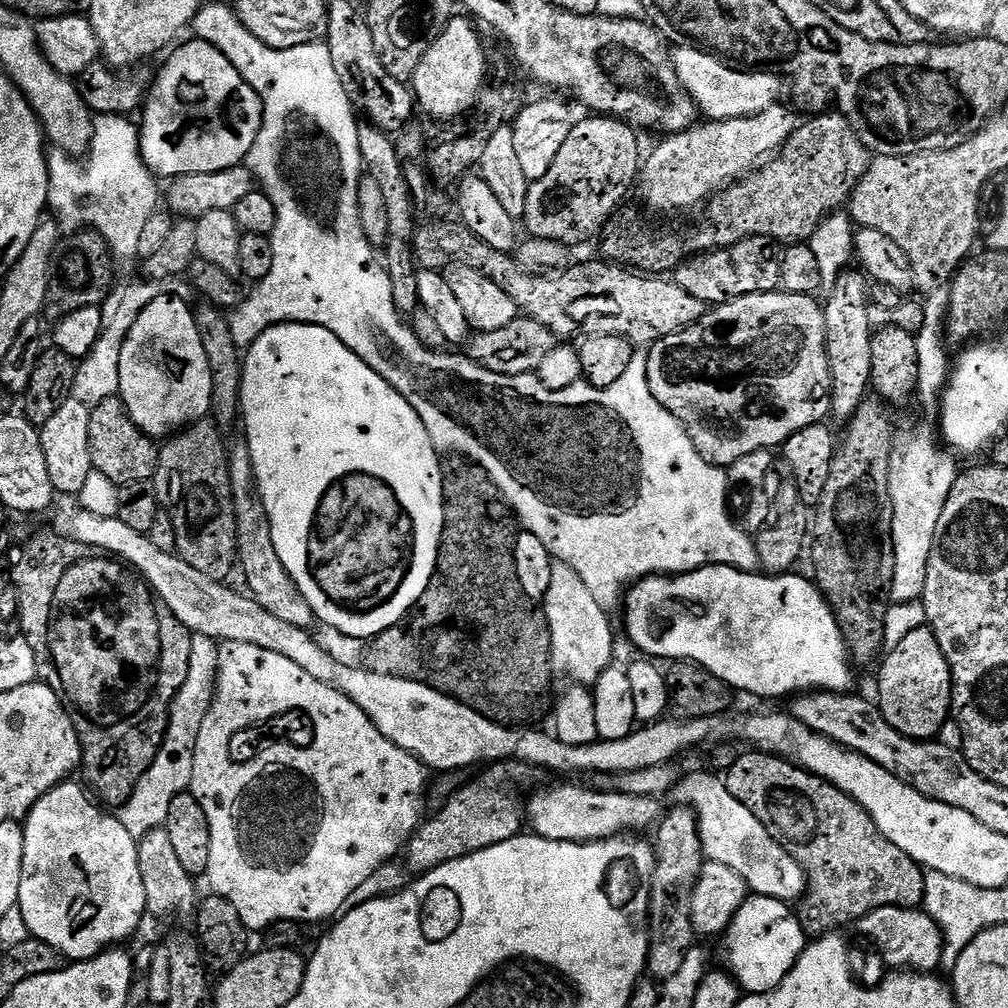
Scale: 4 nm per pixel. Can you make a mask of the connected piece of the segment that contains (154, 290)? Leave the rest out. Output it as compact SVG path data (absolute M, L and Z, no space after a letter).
M143 278L137 284L132 284L120 296L116 304L116 313L107 317L104 329L100 331L100 337L91 352L79 361L76 377L70 389L71 399L89 406L98 402L106 402L106 398L117 395L120 390L120 355L122 346L134 326L138 322L138 314L154 302L154 298L162 295L162 288L157 281L151 278Z

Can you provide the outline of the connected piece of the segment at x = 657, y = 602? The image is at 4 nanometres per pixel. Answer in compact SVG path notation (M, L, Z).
M708 564L705 568L696 568L692 572L682 572L676 575L665 574L662 576L647 576L644 580L637 580L628 589L622 601L622 613L624 612L624 628L632 639L632 644L637 648L637 653L648 658L655 658L657 661L665 662L691 662L700 664L710 674L722 678L728 687L737 693L749 692L752 696L761 696L764 700L780 700L783 696L795 697L813 690L825 692L847 693L852 684L852 668L848 645L844 642L844 635L840 633L838 622L830 610L830 606L824 600L815 586L815 583L807 575L796 576L797 574L761 574L755 572L740 572L725 564Z

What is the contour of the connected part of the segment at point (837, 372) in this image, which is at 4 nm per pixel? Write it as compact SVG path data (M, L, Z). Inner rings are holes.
M845 270L830 286L832 297L823 301L822 307L826 318L826 358L830 362L832 375L832 410L831 419L837 420L840 426L847 425L848 421L858 410L858 406L869 395L872 382L872 367L870 366L870 346L872 345L873 326L870 322L870 288L863 271Z

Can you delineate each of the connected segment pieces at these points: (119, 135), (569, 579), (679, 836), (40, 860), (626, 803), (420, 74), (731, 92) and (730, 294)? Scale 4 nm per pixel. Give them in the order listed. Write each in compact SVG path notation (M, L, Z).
M97 115L92 130L92 142L88 145L86 161L88 168L79 159L67 156L59 150L47 153L48 158L48 208L61 225L67 226L73 220L85 229L91 230L104 241L107 251L117 261L128 260L138 253L138 238L142 238L144 209L144 176L146 169L140 153L140 133L135 123L131 124L127 115Z
M559 562L553 563L550 570L550 590L546 590L542 607L550 626L555 671L565 672L573 685L595 686L598 678L614 664L609 613L594 602L594 594L590 594L586 582L570 566Z
M676 806L673 812L667 811L655 825L655 832L656 865L650 877L648 890L648 966L646 972L649 977L663 982L678 973L687 952L694 946L690 902L696 878L706 863L706 857L700 841L696 813L687 806Z
M72 783L57 784L50 789L23 821L24 853L18 907L35 939L54 946L69 961L79 962L99 956L109 946L123 945L120 943L130 939L146 920L148 907L146 890L142 887L142 870L138 870L137 840L130 838L119 815L103 812L108 810L79 783Z
M552 784L532 796L532 801L526 804L526 820L531 831L537 836L558 842L578 842L593 844L596 840L609 840L612 836L621 834L640 834L643 828L651 829L661 819L661 801L655 796L635 796L622 794L615 790L609 792L594 792L590 788L578 788L574 784Z
M453 15L452 21L432 43L430 50L426 50L422 62L418 62L418 70L412 75L410 87L417 105L421 109L425 108L436 120L452 122L471 112L476 107L480 89L486 83L484 44L480 41L480 32L475 26L477 27L467 15Z
M680 46L672 52L674 70L678 70L678 78L682 86L692 96L692 101L696 104L701 113L704 112L709 121L729 120L730 118L746 118L754 114L762 114L770 106L774 106L781 99L780 95L785 95L786 84L779 75L767 70L737 70L731 63L725 62L695 46Z
M751 236L749 240L739 240L729 248L717 248L693 255L676 269L674 283L706 306L724 304L746 294L777 291L780 288L783 257L781 241L765 236Z

